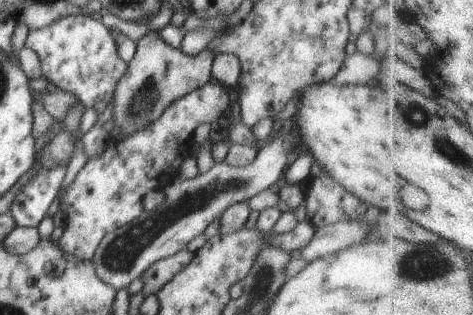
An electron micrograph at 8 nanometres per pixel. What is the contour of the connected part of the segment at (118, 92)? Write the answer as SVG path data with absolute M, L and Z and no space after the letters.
M157 30L147 33L136 41L136 52L128 63L127 71L119 79L111 105L115 126L110 137L115 141L123 141L125 137L145 129L151 121L159 119L173 101L185 97L188 93L207 85L212 79L212 61L216 53L203 50L195 56L182 50L169 47Z

